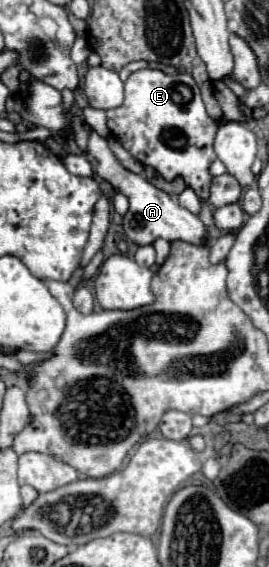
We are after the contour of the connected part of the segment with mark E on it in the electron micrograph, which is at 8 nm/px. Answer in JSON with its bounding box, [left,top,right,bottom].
[107,68,219,202]

